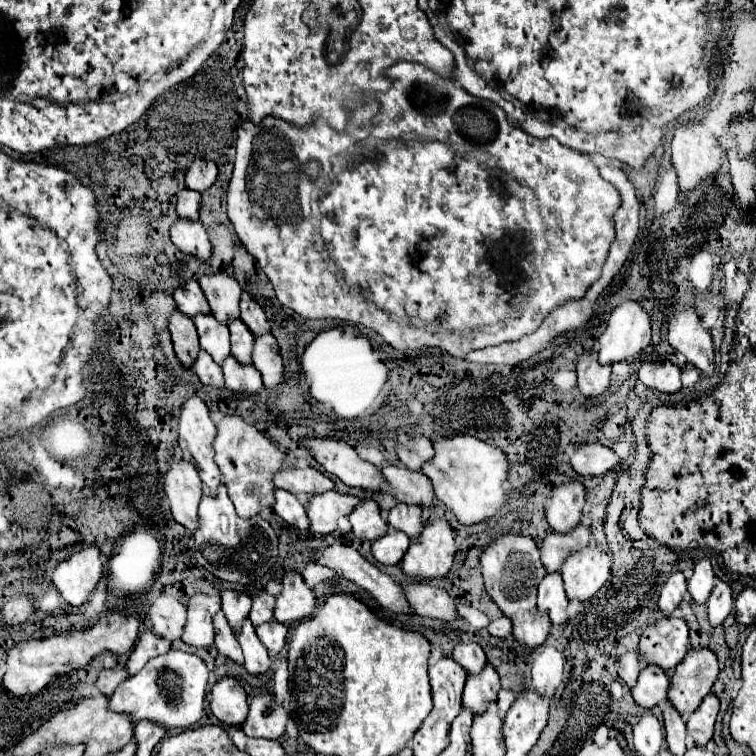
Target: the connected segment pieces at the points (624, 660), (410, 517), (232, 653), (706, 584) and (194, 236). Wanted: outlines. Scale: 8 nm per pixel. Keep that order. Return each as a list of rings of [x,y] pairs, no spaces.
[[[637,652],[623,654],[621,660],[619,660],[619,678],[623,678],[625,684],[629,688],[633,688],[635,682],[637,682],[639,672],[641,672],[641,662],[637,660]]]
[[[397,504],[389,514],[387,514],[387,524],[395,530],[405,532],[411,540],[415,540],[421,530],[421,508],[417,506],[409,506],[409,504]]]
[[[219,612],[215,616],[215,648],[217,652],[221,652],[221,656],[243,664],[243,654],[241,654],[241,646],[235,638],[235,632],[229,628],[229,622],[225,620],[225,614]]]
[[[707,558],[699,560],[695,564],[691,580],[687,582],[687,590],[689,590],[691,598],[693,598],[693,602],[705,604],[711,590],[713,590],[713,582],[715,582],[715,574],[713,574],[713,568],[711,568],[709,560]]]
[[[177,220],[171,226],[171,242],[179,252],[195,256],[201,262],[207,262],[211,258],[211,244],[201,222],[189,224],[189,220]]]

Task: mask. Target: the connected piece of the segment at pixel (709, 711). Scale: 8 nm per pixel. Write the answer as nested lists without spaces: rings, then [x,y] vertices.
[[[715,694],[705,696],[703,704],[687,718],[687,732],[695,740],[697,746],[707,746],[713,738],[713,726],[719,712],[719,700]]]

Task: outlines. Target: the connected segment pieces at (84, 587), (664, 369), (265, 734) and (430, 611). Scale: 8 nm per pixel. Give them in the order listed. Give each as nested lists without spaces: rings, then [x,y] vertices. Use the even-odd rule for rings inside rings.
[[[87,546],[63,560],[53,572],[53,584],[63,600],[77,608],[83,606],[101,578],[101,558],[95,546]]]
[[[643,362],[639,380],[653,392],[677,394],[681,390],[681,370],[671,362]]]
[[[263,690],[249,702],[249,718],[241,726],[243,732],[251,738],[279,740],[285,734],[287,710],[275,702],[275,696],[269,690]]]
[[[417,582],[417,584],[403,586],[403,590],[407,594],[411,608],[419,616],[429,616],[441,622],[453,622],[459,616],[455,600],[441,588]]]

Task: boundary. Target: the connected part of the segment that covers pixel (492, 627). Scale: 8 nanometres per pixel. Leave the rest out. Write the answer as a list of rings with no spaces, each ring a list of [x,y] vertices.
[[[501,616],[501,618],[497,618],[495,622],[491,622],[491,624],[487,626],[487,630],[489,630],[489,634],[495,636],[495,638],[509,638],[509,636],[511,636],[511,620],[505,618],[505,616]]]

